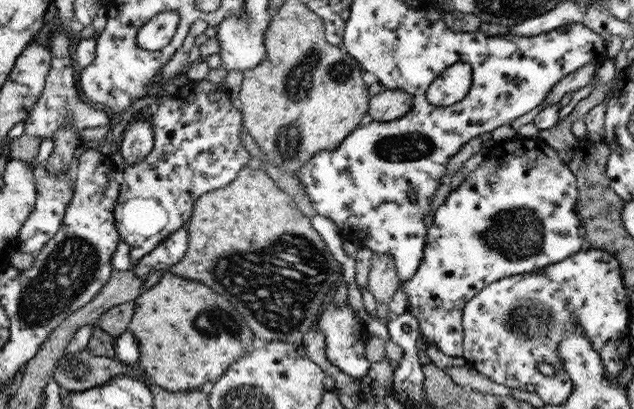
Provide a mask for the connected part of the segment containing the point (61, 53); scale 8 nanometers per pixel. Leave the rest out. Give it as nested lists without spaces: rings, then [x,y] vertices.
[[[60,44],[60,48],[50,48],[53,53],[53,60],[50,64],[50,72],[48,80],[45,82],[45,90],[42,92],[41,98],[34,103],[30,116],[25,120],[24,133],[34,136],[40,136],[43,139],[52,138],[59,127],[67,124],[75,125],[76,128],[98,128],[98,126],[106,126],[110,122],[110,118],[106,113],[88,102],[82,102],[78,92],[76,92],[76,82],[74,82],[74,70],[72,70],[72,60],[68,52],[68,46]]]

